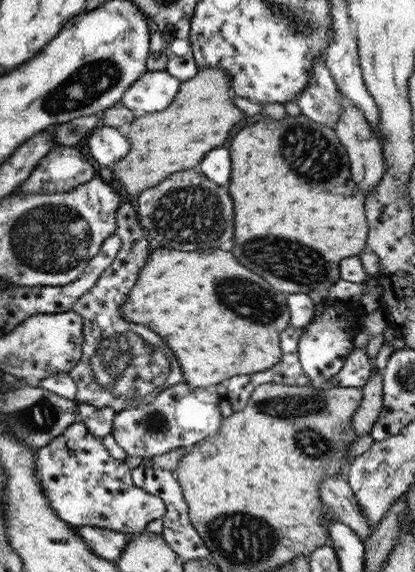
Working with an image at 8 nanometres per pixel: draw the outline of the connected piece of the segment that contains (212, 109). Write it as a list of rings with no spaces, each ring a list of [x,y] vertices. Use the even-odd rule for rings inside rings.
[[[203,67],[198,69],[193,79],[181,83],[177,96],[165,110],[147,113],[133,120],[127,134],[131,150],[122,160],[110,166],[119,182],[117,187],[121,187],[121,190],[127,194],[143,192],[163,182],[175,172],[195,168],[203,161],[206,152],[223,146],[225,140],[231,136],[233,128],[239,122],[247,120],[247,116],[235,105],[233,95],[229,96],[229,92],[231,92],[231,75],[227,75],[223,67]]]

